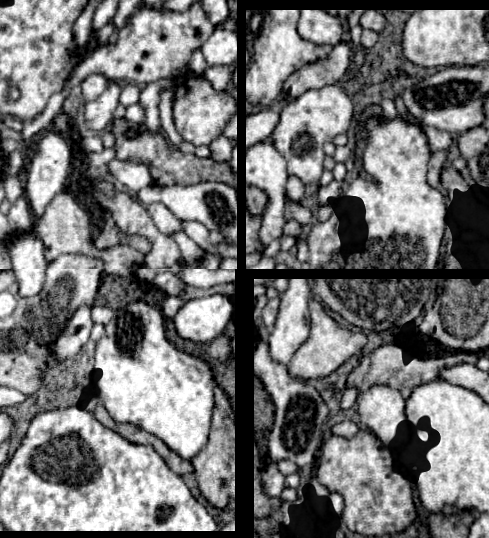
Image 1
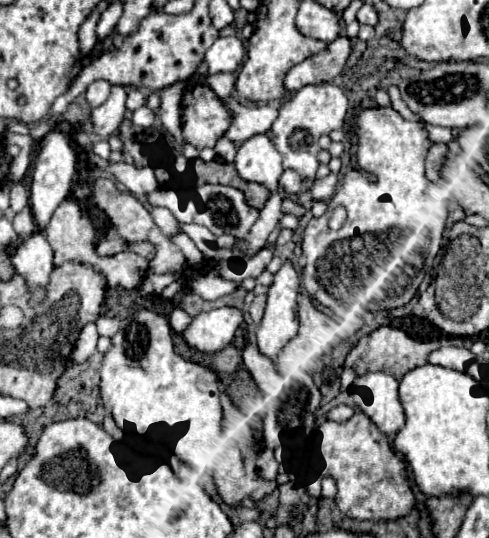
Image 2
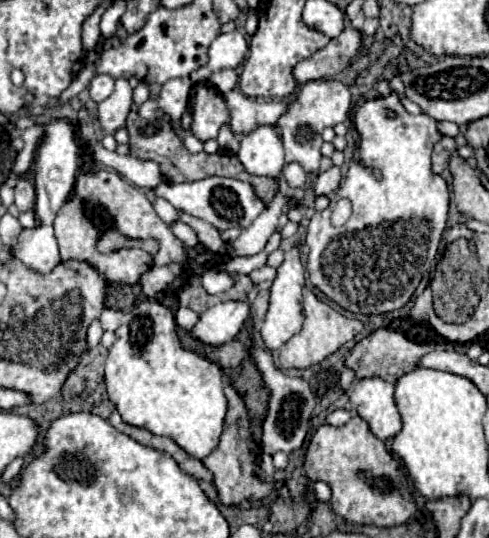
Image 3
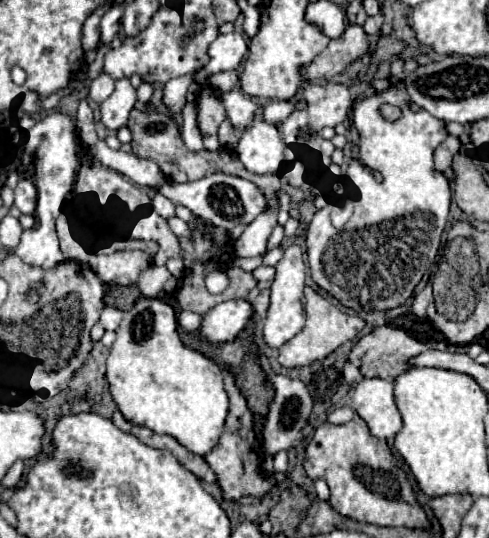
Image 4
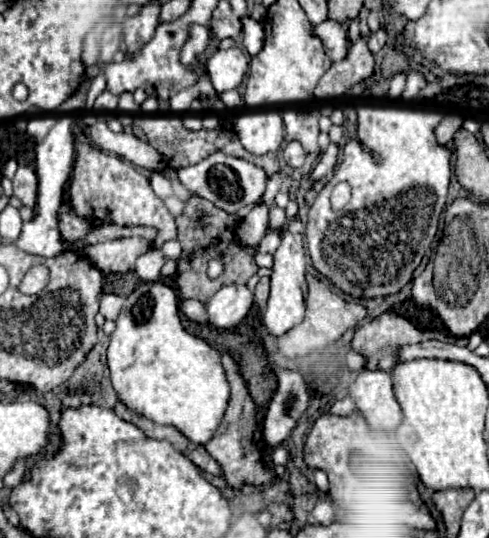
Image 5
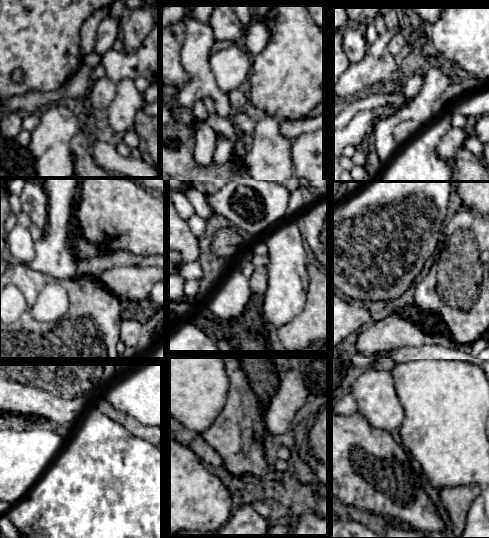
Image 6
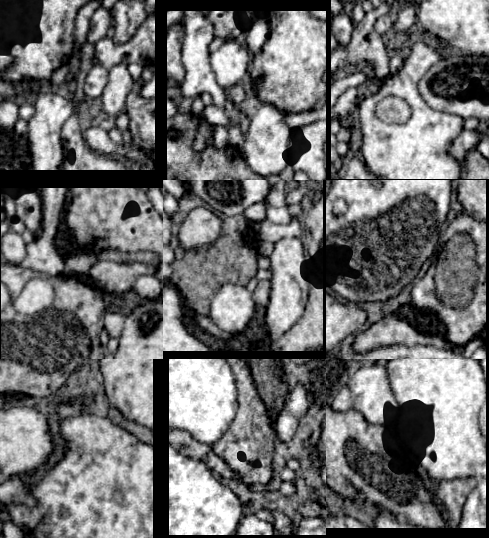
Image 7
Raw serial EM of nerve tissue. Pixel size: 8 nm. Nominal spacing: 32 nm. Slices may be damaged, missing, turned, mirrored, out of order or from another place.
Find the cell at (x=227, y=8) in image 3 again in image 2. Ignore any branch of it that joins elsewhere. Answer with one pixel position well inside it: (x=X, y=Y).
(x=222, y=15)

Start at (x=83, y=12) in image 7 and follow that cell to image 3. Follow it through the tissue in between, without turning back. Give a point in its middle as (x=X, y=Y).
(x=92, y=34)

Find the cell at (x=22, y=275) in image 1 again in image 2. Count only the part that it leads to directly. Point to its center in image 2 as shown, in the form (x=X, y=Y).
(x=32, y=258)

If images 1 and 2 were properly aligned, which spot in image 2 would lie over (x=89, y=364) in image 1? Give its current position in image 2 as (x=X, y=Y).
(x=95, y=376)

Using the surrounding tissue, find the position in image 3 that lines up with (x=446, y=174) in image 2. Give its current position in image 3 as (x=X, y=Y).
(x=447, y=167)

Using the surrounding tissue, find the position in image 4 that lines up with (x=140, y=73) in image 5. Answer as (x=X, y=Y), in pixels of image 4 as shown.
(x=139, y=59)

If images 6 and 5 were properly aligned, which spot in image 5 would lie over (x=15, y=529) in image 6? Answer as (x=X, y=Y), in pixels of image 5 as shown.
(x=28, y=528)

